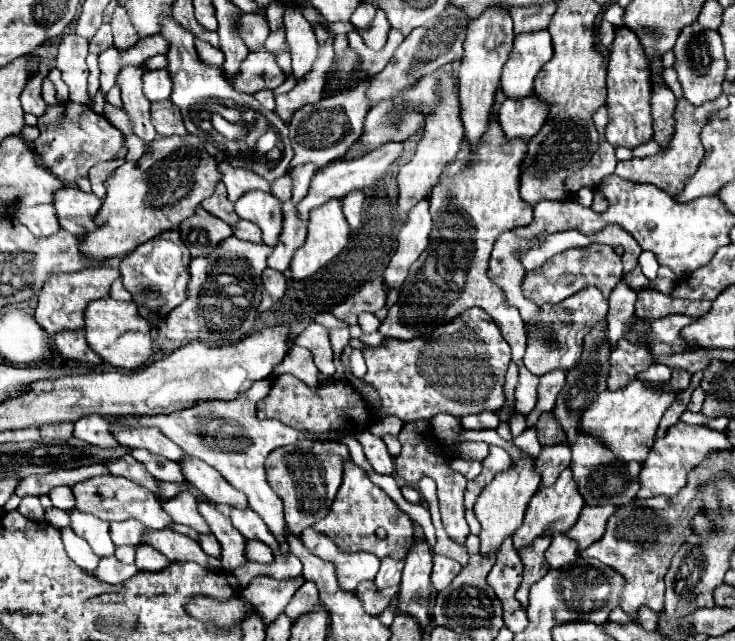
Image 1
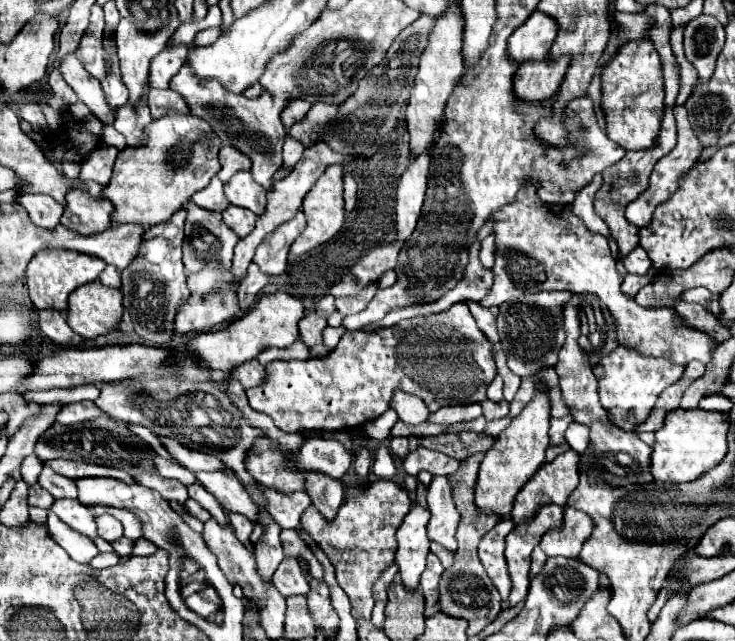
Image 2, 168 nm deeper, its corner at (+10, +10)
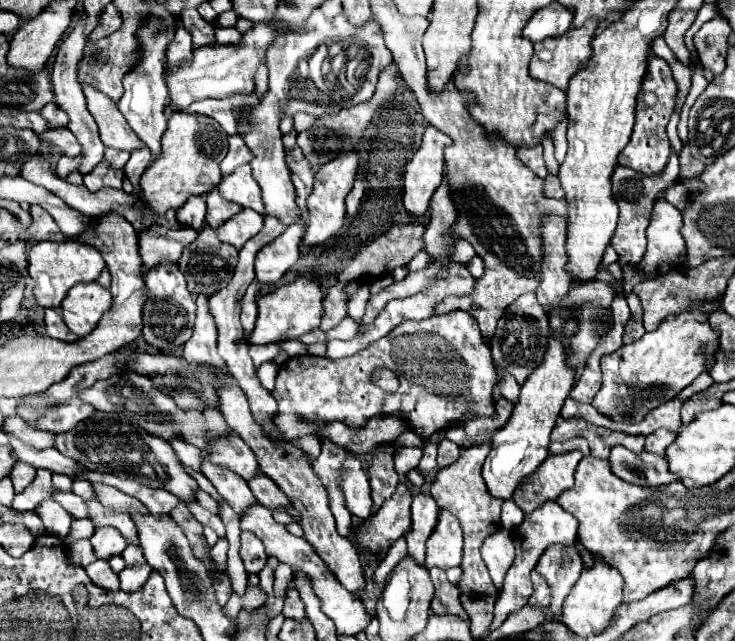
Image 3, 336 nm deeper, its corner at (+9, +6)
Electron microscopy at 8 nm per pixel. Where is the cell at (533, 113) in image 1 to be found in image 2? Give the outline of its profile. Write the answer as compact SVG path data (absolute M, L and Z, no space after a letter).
M550 57L542 61L528 61L520 65L514 77L514 91L518 99L524 101L544 101L558 91L562 77L570 65L570 57L560 57L550 61Z

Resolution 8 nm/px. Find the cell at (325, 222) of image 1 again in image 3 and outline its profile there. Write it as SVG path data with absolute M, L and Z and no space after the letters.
M349 151L345 155L335 157L333 161L325 163L319 167L315 173L315 187L311 195L307 197L307 207L309 207L309 221L307 221L307 231L303 237L303 245L315 247L325 243L329 237L333 237L345 223L345 197L353 187L353 179L357 173L357 163L359 155L355 151Z

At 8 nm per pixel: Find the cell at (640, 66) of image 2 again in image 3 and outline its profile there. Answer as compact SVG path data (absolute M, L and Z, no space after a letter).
M651 55L647 59L647 73L642 83L642 89L637 97L637 107L635 107L635 129L633 129L629 143L619 153L619 165L627 165L643 175L651 175L651 173L661 173L663 167L667 165L667 157L671 149L669 149L665 127L675 107L677 85L671 75L669 63L657 55Z

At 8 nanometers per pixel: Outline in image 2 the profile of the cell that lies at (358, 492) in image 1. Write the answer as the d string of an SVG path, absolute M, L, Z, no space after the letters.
M374 481L366 489L352 485L348 487L348 499L340 507L334 521L326 521L314 507L310 507L302 515L302 527L314 537L320 549L330 557L336 567L336 577L344 593L352 603L352 615L358 619L370 619L374 599L372 585L380 577L380 573L392 565L396 553L396 529L402 519L410 511L410 497L406 489L402 489L394 481Z

